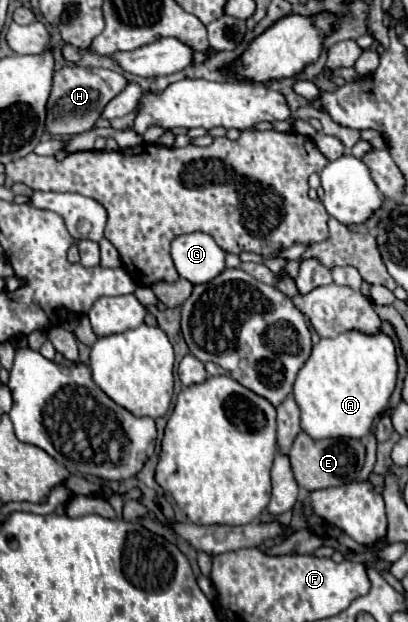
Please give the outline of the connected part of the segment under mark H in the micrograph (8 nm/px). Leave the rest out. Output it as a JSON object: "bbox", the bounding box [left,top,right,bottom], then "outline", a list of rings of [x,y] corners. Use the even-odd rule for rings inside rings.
{"bbox":[46,66,128,136],"outline":[[[64,66],[54,74],[52,92],[46,104],[46,132],[52,136],[74,136],[88,132],[96,126],[102,116],[104,106],[124,90],[128,80],[118,72],[104,68],[84,68],[84,66]]]}

